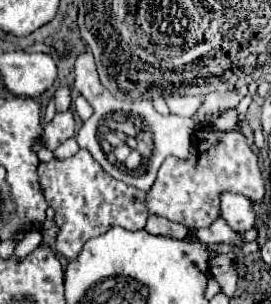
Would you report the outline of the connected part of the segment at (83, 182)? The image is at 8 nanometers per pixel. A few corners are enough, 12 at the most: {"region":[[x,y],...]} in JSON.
{"region":[[88,151],[40,163],[54,249],[74,261],[114,225],[146,225],[146,193]]}

